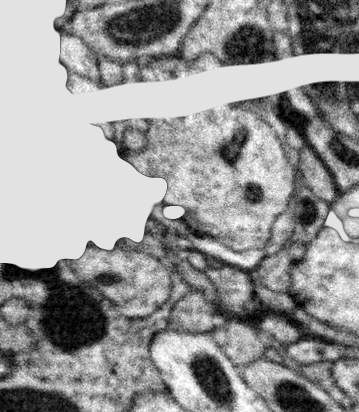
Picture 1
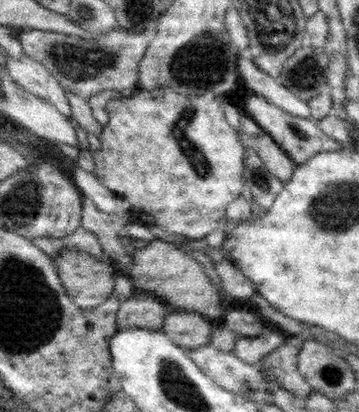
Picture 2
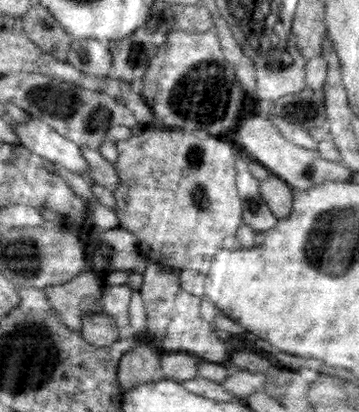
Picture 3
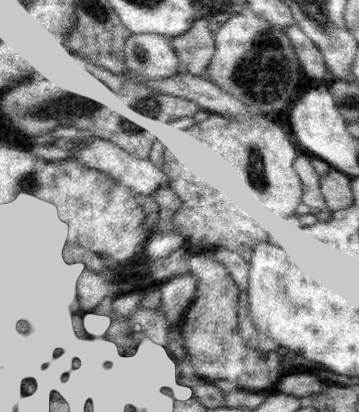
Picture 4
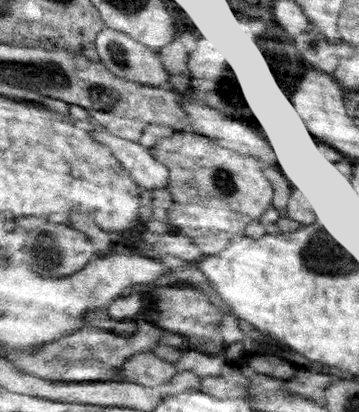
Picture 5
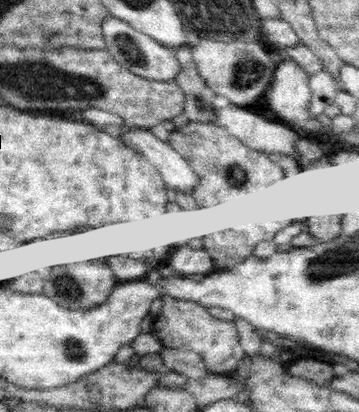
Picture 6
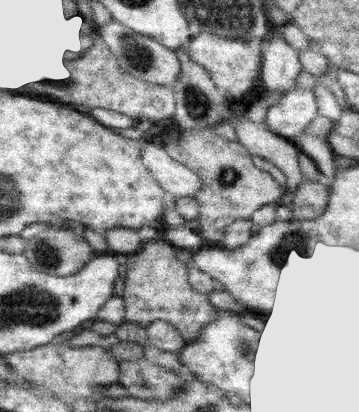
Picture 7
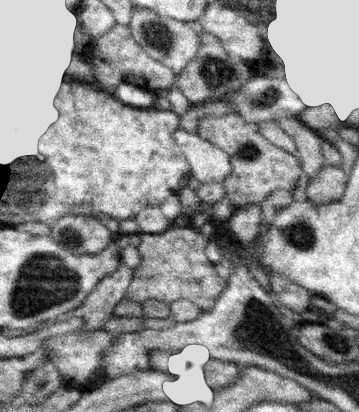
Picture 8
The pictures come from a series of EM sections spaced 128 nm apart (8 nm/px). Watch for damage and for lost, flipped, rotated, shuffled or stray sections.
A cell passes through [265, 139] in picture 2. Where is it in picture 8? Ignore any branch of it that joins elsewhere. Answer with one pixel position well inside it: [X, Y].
[328, 185]

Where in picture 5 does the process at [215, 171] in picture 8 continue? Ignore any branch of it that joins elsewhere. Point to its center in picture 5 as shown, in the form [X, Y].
[148, 174]

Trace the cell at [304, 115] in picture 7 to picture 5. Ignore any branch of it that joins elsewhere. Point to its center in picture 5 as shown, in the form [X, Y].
[353, 71]

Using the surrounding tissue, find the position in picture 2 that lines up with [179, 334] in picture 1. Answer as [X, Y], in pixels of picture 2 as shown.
[134, 322]

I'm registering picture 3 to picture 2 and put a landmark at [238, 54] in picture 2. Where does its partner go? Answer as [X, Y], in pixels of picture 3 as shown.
[237, 89]

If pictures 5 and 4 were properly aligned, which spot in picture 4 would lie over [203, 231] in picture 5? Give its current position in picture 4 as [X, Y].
[227, 235]

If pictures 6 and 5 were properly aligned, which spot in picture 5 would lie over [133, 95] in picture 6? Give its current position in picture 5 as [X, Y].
[128, 108]

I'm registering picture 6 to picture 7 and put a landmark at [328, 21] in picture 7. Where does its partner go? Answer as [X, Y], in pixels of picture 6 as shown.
[334, 25]

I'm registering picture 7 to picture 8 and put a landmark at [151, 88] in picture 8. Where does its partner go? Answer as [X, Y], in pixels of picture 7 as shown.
[139, 116]

